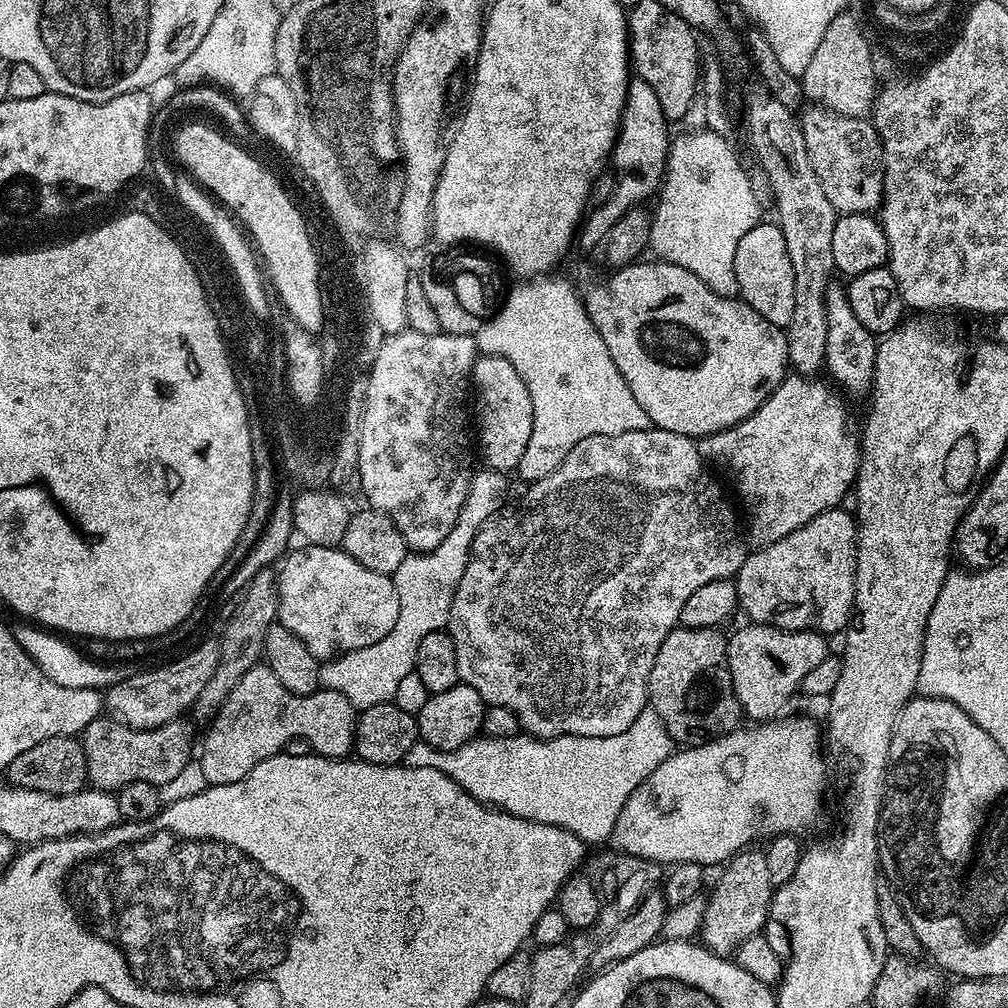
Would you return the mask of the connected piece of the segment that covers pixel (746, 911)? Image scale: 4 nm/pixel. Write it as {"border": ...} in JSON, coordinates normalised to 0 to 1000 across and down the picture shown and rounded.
{"border":[[[736,844],[721,854],[716,873],[710,881],[705,882],[698,898],[698,910],[692,929],[698,939],[711,948],[721,949],[729,945],[733,937],[751,928],[762,914],[762,900],[768,879],[764,875],[757,844],[746,844]]]}

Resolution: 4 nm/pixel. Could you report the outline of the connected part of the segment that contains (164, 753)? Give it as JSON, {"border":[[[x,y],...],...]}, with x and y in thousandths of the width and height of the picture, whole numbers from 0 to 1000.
{"border":[[[116,712],[89,716],[81,727],[87,761],[87,778],[103,786],[114,787],[134,774],[160,779],[176,771],[192,750],[190,726],[182,713],[170,715],[155,723],[133,723]]]}

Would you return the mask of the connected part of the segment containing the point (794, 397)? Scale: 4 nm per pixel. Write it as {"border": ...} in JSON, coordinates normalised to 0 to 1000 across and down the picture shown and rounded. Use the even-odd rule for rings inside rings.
{"border":[[[779,372],[748,411],[720,427],[690,437],[694,453],[707,465],[715,464],[730,479],[734,496],[746,511],[742,516],[741,531],[744,536],[746,531],[750,539],[747,541],[767,540],[772,534],[780,534],[780,530],[800,522],[804,514],[815,510],[820,504],[830,503],[836,497],[833,495],[846,487],[853,461],[853,440],[845,438],[837,426],[841,417],[838,394],[824,380],[816,381],[815,378],[813,375]]]}

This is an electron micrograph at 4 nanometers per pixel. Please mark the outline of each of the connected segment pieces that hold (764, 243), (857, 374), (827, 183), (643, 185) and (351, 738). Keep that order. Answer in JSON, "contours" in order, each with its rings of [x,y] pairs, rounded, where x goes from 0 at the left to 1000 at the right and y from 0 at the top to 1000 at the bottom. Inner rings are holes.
{"contours":[[[[755,220],[748,224],[732,240],[732,249],[728,251],[728,272],[732,276],[733,297],[744,303],[760,319],[781,326],[784,315],[788,313],[788,264],[784,264],[784,248],[780,248],[780,236],[776,232],[773,221]]],[[[822,285],[817,293],[819,300],[819,355],[817,364],[824,380],[836,387],[842,394],[862,392],[865,384],[865,368],[869,365],[870,334],[866,333],[851,315],[847,315],[847,308],[843,308],[841,291],[836,285]]],[[[813,105],[799,106],[793,120],[796,133],[800,137],[800,153],[804,153],[804,165],[808,165],[808,173],[812,173],[812,181],[815,181],[815,189],[819,192],[819,196],[823,196],[823,204],[827,204],[830,211],[833,212],[842,210],[868,211],[877,200],[877,158],[875,157],[875,141],[871,137],[869,126],[860,118],[851,115],[830,115],[829,112],[821,110],[820,107]]],[[[634,77],[624,78],[623,93],[615,118],[615,132],[611,134],[611,143],[605,156],[605,167],[611,170],[611,184],[596,206],[588,205],[582,211],[581,222],[601,228],[609,224],[609,220],[613,220],[613,216],[617,216],[621,208],[636,205],[643,200],[639,198],[646,199],[654,191],[659,181],[659,172],[663,169],[663,127],[665,121],[653,101],[653,93],[649,93],[645,86],[645,81]]],[[[265,661],[249,663],[232,681],[222,697],[218,699],[213,710],[205,719],[206,727],[202,730],[202,739],[197,739],[196,755],[203,768],[203,776],[206,780],[212,778],[231,778],[240,773],[256,756],[264,752],[277,749],[284,738],[292,732],[304,732],[304,736],[310,738],[311,747],[326,752],[341,752],[350,745],[353,737],[353,712],[355,706],[349,697],[339,688],[331,685],[316,685],[310,688],[297,690],[284,685],[273,672],[272,667]]]]}

